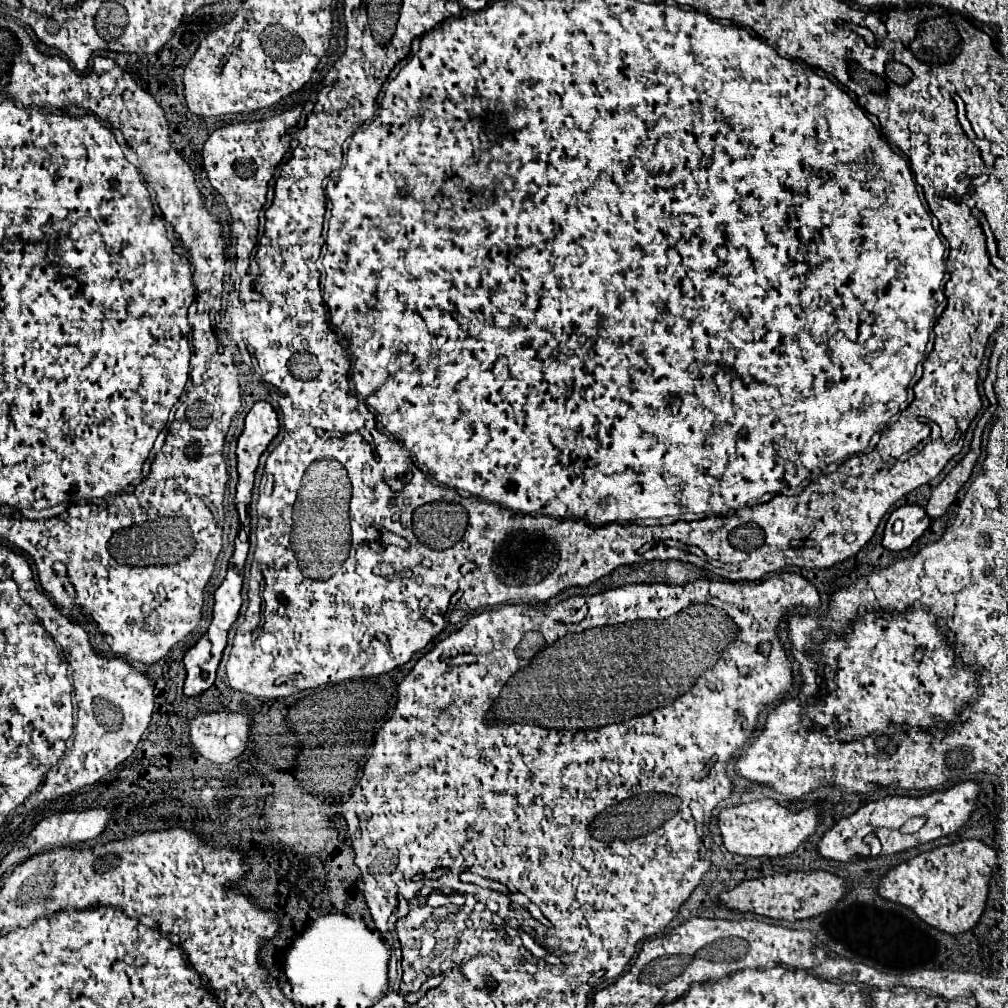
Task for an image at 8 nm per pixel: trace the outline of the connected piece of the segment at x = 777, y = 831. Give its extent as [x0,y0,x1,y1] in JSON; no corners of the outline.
[718,800,818,856]

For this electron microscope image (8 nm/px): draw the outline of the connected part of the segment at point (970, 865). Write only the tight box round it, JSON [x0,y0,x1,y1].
[878,840,998,934]

